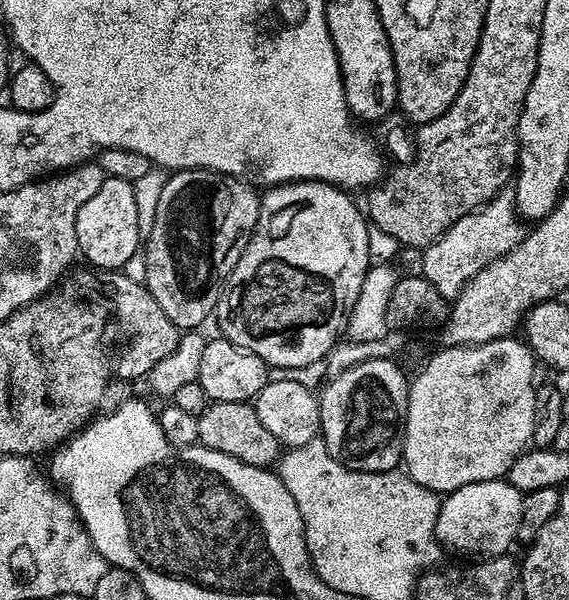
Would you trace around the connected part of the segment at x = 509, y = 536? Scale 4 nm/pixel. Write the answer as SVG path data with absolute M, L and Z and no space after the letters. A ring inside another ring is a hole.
M509 479L485 480L449 493L438 505L436 530L438 543L443 549L467 552L470 558L504 556L515 543L520 526L523 493L510 484Z

